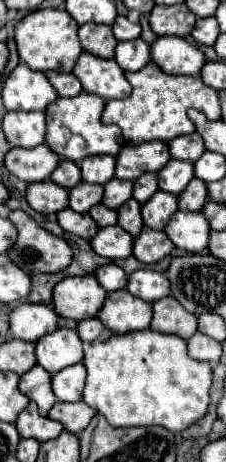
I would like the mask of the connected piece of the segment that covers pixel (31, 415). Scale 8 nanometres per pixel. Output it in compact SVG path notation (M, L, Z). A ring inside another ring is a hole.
M30 401L30 405L18 415L16 429L18 429L20 437L24 437L24 439L26 437L34 437L40 443L56 439L64 431L60 421L52 421L48 417L42 417L38 413L38 407L34 405L34 401Z

